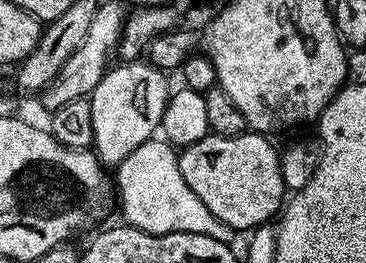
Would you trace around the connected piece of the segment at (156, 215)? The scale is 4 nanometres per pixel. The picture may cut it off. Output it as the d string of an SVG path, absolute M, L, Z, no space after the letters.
M153 138L142 143L116 166L116 172L116 194L119 203L120 200L122 202L123 221L129 227L155 236L176 232L198 233L215 238L223 244L235 243L236 230L214 218L214 214L187 185L182 176L179 155L166 140Z

